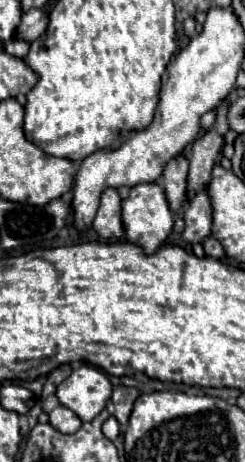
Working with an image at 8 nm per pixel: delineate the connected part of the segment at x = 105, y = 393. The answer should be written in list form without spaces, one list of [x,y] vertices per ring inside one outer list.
[[[82,364],[58,386],[60,404],[68,406],[82,422],[96,418],[112,398],[112,382],[96,366]]]

